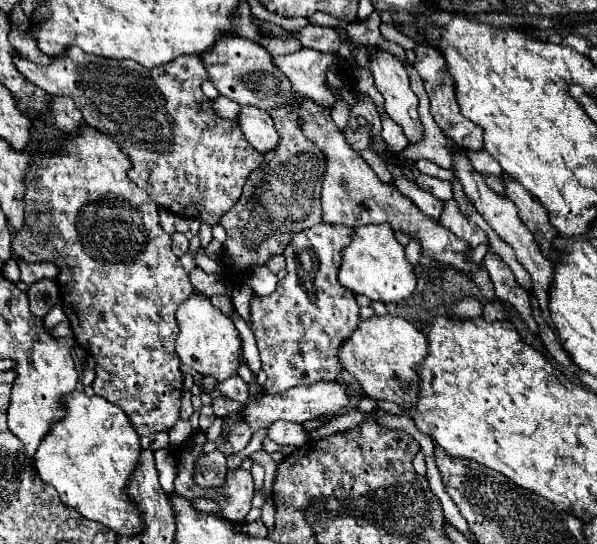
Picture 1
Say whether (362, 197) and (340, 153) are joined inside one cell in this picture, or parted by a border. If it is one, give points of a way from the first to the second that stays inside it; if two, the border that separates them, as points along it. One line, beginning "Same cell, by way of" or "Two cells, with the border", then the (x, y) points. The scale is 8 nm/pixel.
Same cell, by way of (364, 195)

